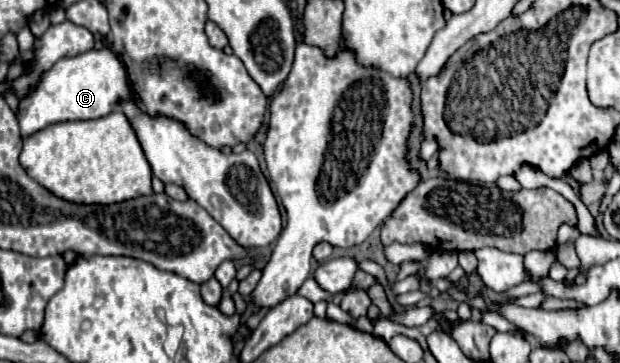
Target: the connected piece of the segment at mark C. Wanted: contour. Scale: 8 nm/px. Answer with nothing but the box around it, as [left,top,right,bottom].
[16,47,128,137]

